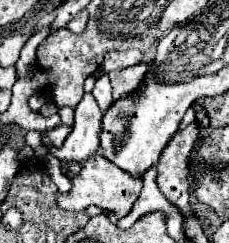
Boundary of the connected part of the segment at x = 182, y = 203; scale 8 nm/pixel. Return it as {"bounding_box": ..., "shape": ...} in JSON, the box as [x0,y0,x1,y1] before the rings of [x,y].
{"bounding_box":[158,122,200,218],"shape":[[[192,122],[190,126],[186,126],[184,130],[176,132],[172,136],[172,142],[168,142],[168,146],[162,150],[160,160],[158,160],[158,186],[162,190],[162,194],[182,212],[182,216],[186,218],[196,218],[194,208],[190,206],[190,178],[188,178],[188,160],[190,160],[190,150],[194,148],[194,142],[198,140],[200,130],[196,130],[196,122]]]}

